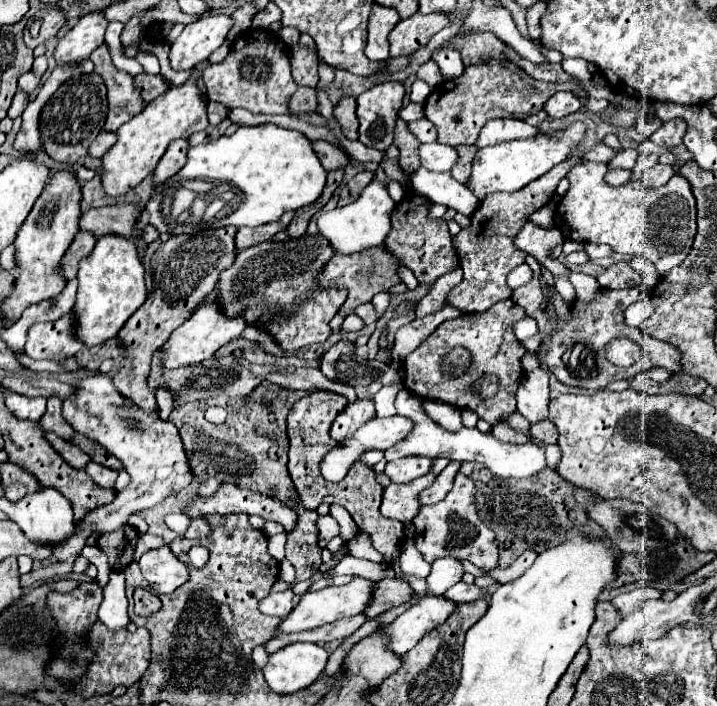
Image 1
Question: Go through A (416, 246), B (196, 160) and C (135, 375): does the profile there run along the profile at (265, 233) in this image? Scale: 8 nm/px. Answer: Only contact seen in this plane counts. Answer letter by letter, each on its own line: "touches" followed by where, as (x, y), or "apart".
A: apart
B: touches (267, 223)
C: touches (234, 240)

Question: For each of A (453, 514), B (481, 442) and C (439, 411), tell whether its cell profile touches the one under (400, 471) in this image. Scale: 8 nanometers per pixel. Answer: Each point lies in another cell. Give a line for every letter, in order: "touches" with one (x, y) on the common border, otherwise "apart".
A: apart
B: touches (410, 456)
C: apart

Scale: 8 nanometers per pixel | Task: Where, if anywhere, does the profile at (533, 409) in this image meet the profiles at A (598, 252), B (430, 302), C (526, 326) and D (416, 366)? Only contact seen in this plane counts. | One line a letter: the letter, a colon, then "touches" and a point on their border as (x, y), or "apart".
A: apart
B: apart
C: apart
D: touches (516, 390)

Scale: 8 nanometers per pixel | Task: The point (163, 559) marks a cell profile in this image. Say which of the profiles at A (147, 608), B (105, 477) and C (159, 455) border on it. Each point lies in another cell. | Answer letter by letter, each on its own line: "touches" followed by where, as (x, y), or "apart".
A: touches (151, 590)
B: apart
C: apart

